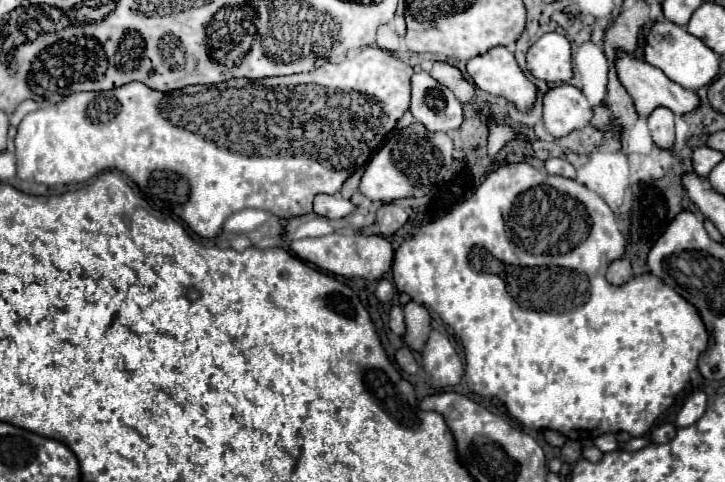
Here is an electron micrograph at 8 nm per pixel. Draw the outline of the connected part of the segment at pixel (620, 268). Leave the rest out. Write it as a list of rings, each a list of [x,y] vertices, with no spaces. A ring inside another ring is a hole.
[[[626,259],[614,261],[614,263],[608,267],[606,279],[608,279],[608,283],[612,283],[612,285],[628,283],[628,281],[632,279],[632,267],[630,267],[630,261],[626,261]]]

